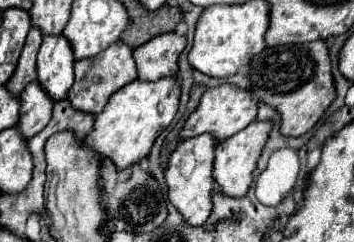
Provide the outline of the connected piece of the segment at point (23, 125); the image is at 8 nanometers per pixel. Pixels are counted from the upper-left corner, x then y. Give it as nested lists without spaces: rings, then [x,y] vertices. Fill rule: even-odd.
[[[31,82],[19,96],[21,100],[21,116],[19,116],[19,128],[25,134],[25,138],[33,138],[39,130],[47,126],[53,114],[53,98],[43,90],[39,82]]]

